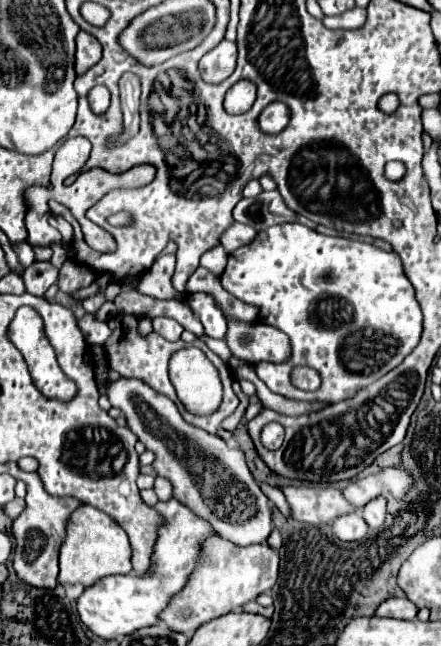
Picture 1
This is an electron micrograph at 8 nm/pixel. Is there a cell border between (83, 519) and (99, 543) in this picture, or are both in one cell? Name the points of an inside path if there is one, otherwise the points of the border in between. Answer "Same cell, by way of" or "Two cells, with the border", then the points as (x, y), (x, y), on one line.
Same cell, by way of (91, 533)

